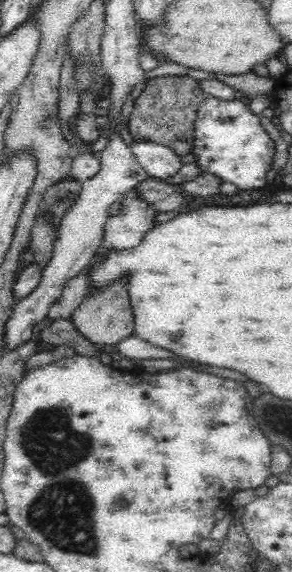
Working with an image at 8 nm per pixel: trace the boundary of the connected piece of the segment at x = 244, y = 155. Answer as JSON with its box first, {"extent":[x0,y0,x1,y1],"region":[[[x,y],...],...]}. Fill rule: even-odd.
{"extent":[192,97,275,190],"region":[[[205,97],[198,106],[194,121],[192,152],[198,154],[202,172],[215,175],[222,183],[235,184],[238,190],[261,189],[267,185],[275,146],[261,130],[259,118],[243,106],[243,99],[231,101]]]}

